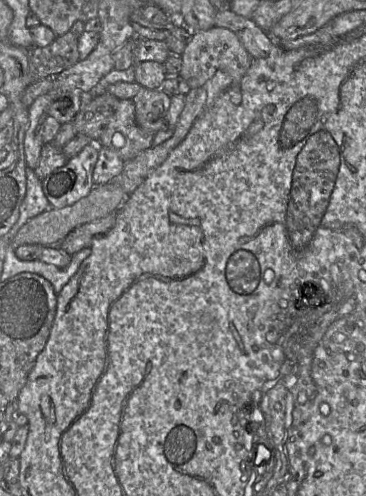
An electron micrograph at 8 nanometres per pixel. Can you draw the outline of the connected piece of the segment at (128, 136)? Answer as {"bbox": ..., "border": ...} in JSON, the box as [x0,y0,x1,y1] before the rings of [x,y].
{"bbox":[93,99,154,162],"border":[[[132,99],[120,100],[117,109],[98,139],[93,141],[98,147],[114,151],[123,161],[127,162],[153,145],[154,133],[141,129],[135,120],[135,105]]]}

